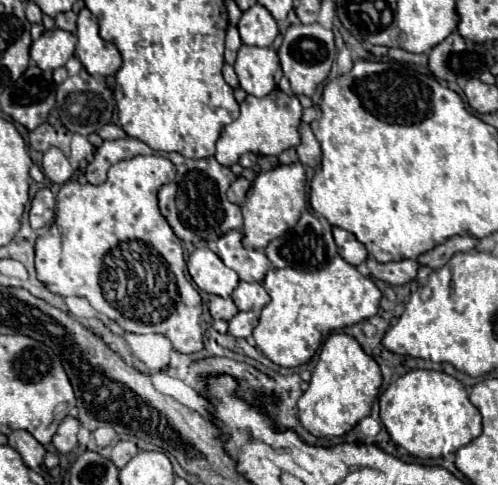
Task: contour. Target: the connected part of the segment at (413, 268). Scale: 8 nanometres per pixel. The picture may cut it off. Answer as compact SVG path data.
M372 255L366 259L366 265L376 279L382 279L390 285L410 283L412 279L416 279L416 273L420 269L420 263L416 259L404 259L398 263L380 263L372 259Z

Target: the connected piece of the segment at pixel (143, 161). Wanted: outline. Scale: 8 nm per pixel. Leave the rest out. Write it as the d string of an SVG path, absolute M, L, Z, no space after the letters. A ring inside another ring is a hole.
M138 155L138 157L132 157L130 161L120 161L120 163L112 165L110 171L108 171L108 179L102 185L90 185L90 183L82 185L78 181L64 183L60 187L58 197L56 197L56 221L50 227L50 231L46 235L40 235L38 241L36 241L36 273L38 273L38 279L56 295L62 295L62 297L84 295L98 313L102 313L108 319L112 319L114 323L118 323L126 333L164 333L166 337L170 337L174 349L178 349L182 353L194 353L194 351L202 349L202 327L200 327L202 297L186 277L186 261L184 261L184 253L182 253L182 241L174 235L168 221L160 213L158 197L156 197L158 189L164 183L170 183L172 179L174 179L174 165L166 157L162 157L162 155Z

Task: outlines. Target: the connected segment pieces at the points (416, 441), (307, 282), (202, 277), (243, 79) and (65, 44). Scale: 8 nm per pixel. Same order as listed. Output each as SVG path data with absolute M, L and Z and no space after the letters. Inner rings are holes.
M414 369L380 395L380 419L390 439L420 459L455 453L482 433L482 415L470 403L464 385L444 371Z
M304 213L296 227L280 235L278 239L270 241L264 249L266 257L270 259L272 267L264 277L264 287L270 295L270 303L262 309L260 321L252 333L256 339L256 347L264 351L264 355L274 361L280 367L298 367L302 363L308 363L316 349L322 345L322 339L328 337L332 331L354 325L362 319L368 319L378 313L378 305L382 299L380 289L374 285L370 277L364 277L358 273L358 269L350 263L346 263L336 249L334 237L330 227L322 225L318 217L312 213Z
M198 247L188 257L188 273L202 291L220 297L230 297L240 281L238 275L228 269L208 247Z
M242 45L234 69L240 87L254 97L264 97L276 89L274 73L278 69L278 55L272 47Z
M44 31L30 47L30 57L40 69L58 69L74 55L76 35L70 31Z

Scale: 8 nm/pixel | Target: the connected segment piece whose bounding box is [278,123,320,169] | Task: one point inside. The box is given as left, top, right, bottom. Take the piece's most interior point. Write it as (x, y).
(308, 152)

